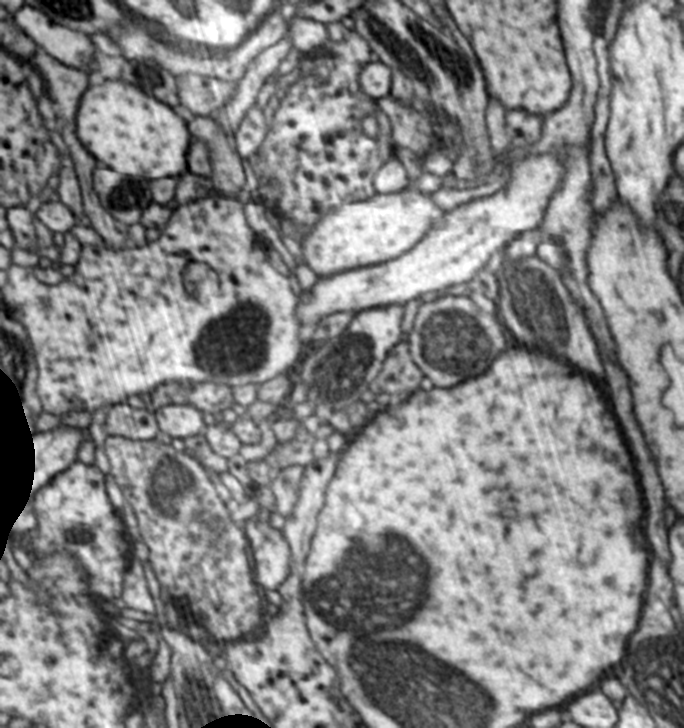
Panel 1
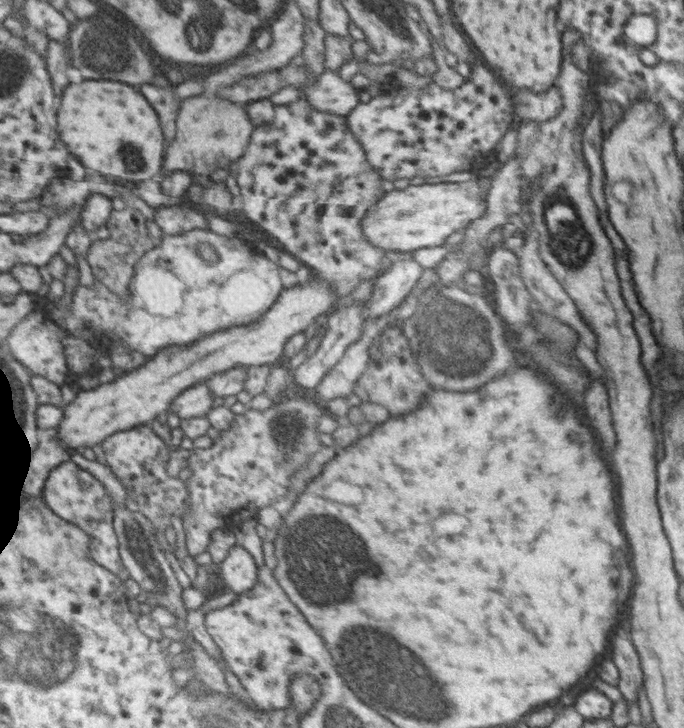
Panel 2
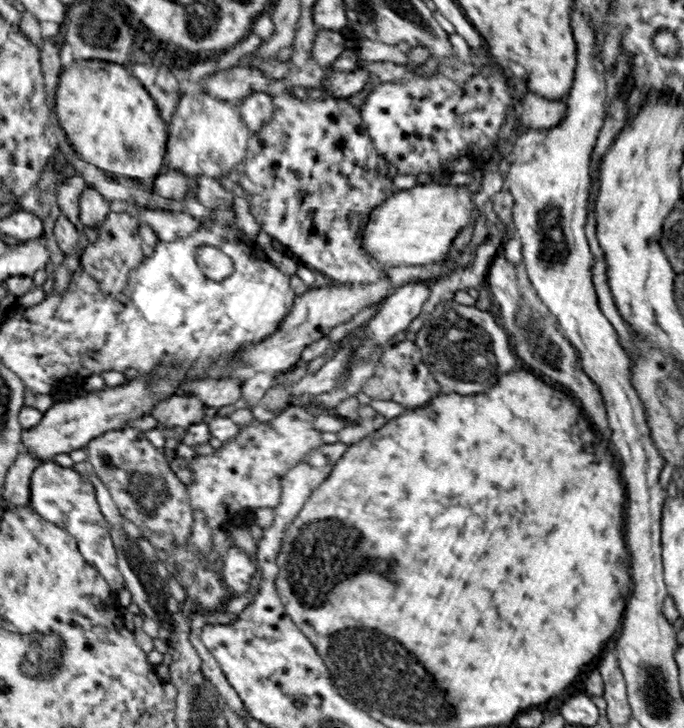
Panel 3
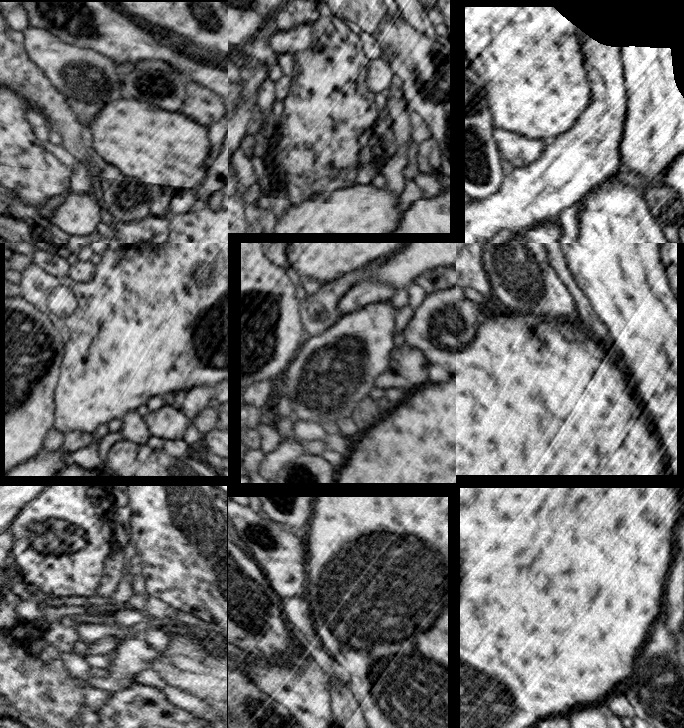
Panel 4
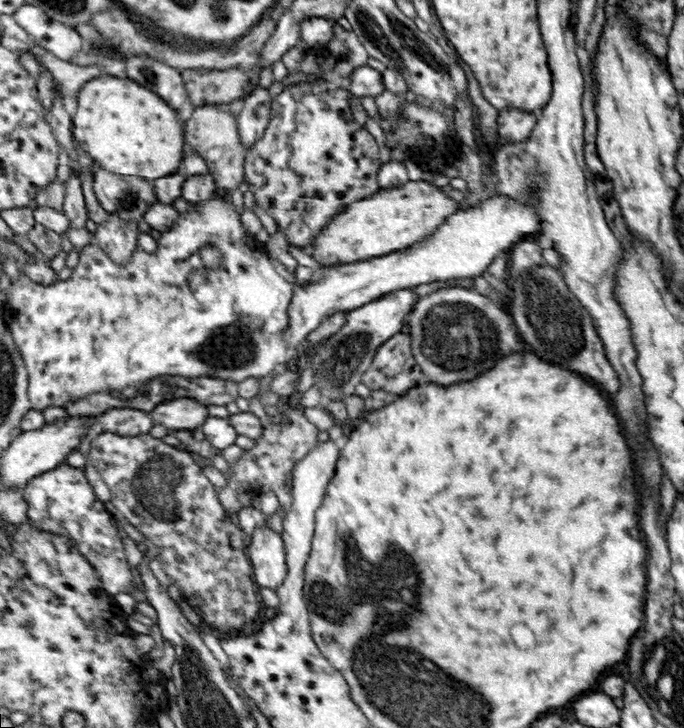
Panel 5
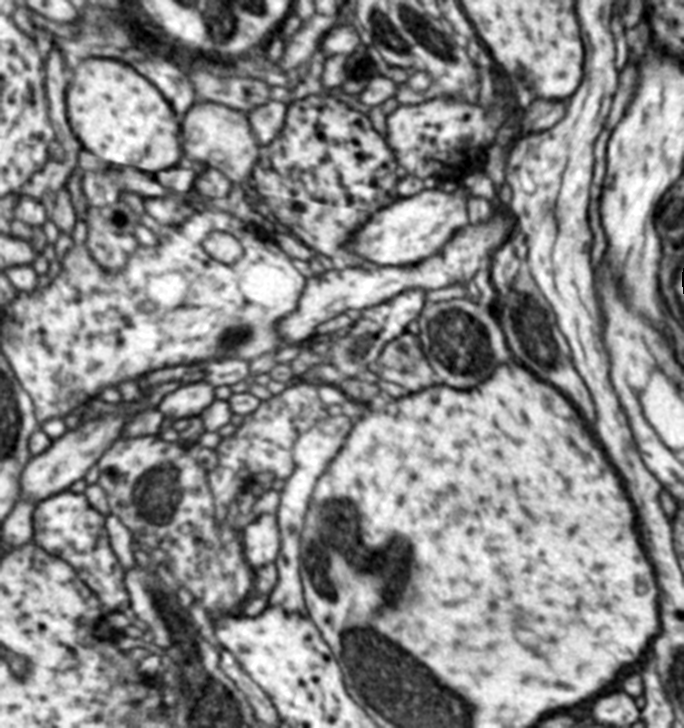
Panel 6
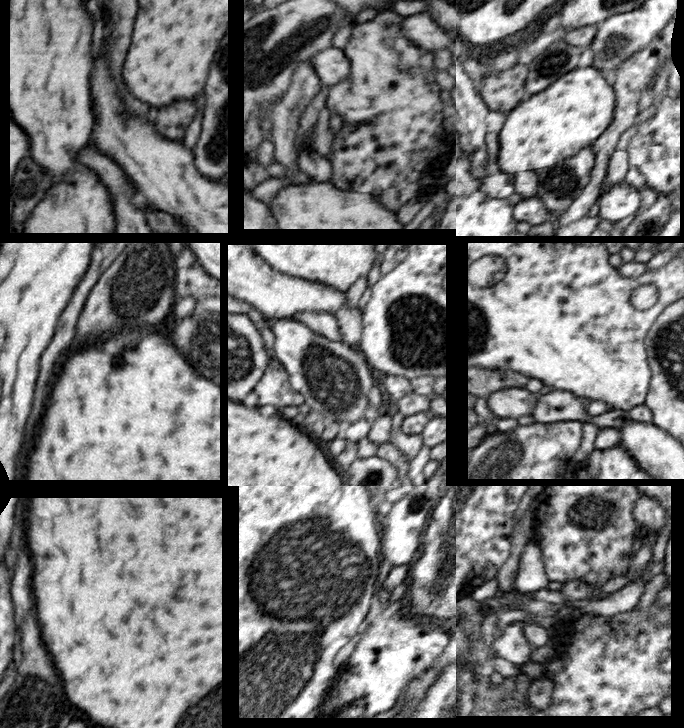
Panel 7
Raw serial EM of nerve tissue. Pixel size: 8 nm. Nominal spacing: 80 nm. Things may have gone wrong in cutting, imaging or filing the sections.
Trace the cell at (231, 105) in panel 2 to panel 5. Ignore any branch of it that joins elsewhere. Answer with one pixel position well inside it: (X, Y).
(212, 130)

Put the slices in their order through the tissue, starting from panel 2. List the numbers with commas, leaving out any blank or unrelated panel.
2, 3, 6, 5, 1, 7, 4

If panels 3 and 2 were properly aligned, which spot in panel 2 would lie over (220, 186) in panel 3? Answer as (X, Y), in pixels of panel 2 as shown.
(216, 183)

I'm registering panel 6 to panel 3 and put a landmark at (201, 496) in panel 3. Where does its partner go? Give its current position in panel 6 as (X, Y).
(215, 475)

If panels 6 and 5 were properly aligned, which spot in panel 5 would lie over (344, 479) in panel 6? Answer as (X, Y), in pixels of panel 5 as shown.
(338, 504)

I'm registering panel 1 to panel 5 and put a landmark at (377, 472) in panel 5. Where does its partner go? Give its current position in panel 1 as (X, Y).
(383, 471)

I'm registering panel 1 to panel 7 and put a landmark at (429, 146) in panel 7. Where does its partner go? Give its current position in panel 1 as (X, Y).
(283, 155)

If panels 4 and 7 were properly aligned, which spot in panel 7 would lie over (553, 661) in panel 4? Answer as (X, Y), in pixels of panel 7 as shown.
(135, 687)

